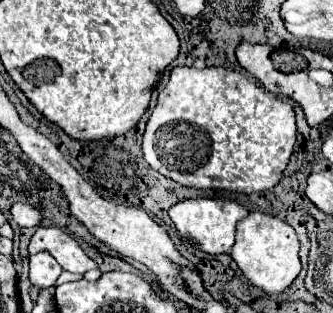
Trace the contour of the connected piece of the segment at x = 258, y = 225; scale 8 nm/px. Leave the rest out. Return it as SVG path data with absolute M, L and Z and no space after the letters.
M252 211L246 219L238 223L236 231L236 243L232 247L232 259L254 287L262 289L268 295L282 293L286 287L292 285L292 281L300 273L300 257L298 257L298 237L294 229L280 221L278 217Z

